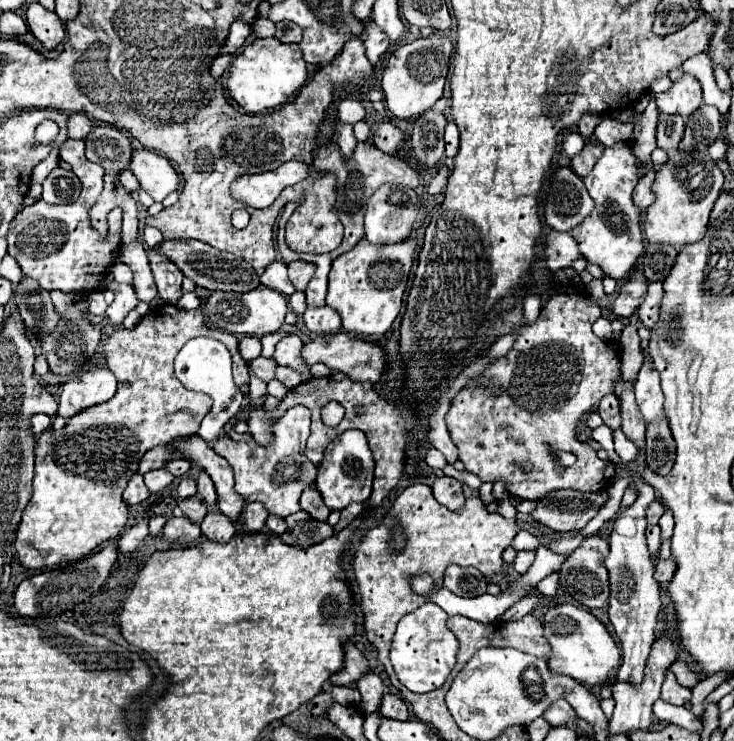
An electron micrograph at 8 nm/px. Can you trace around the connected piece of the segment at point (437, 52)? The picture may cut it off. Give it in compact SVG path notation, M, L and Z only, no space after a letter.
M430 35L426 39L416 39L408 45L398 47L392 53L382 75L382 93L388 111L398 119L412 119L428 111L442 97L452 51L454 45L448 35Z

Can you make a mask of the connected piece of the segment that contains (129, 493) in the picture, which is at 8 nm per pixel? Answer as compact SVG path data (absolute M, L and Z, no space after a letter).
M138 473L132 475L132 479L128 481L128 485L126 485L124 493L122 493L122 497L124 497L124 501L126 501L128 505L142 503L148 495L150 495L150 491L148 491L148 487L144 485L144 477L138 475Z

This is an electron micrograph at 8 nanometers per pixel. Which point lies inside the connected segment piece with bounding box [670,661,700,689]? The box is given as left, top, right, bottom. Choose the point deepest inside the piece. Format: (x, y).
(685, 675)

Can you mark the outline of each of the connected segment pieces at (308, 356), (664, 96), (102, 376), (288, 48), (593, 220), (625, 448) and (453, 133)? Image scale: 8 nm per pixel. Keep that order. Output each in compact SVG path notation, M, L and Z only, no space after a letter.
M344 331L312 339L310 343L306 343L302 347L302 359L304 359L306 367L312 367L314 363L324 363L328 369L340 371L340 373L344 373L348 379L352 379L356 383L364 383L364 381L376 383L380 379L382 371L384 371L384 365L386 365L386 355L378 345L366 343L362 339L356 339L356 337L350 337Z
M684 75L672 85L672 89L656 95L658 109L668 115L680 115L688 119L702 105L700 83L692 75Z
M94 369L64 383L58 397L58 415L74 417L86 407L108 401L116 393L116 377L110 369Z
M276 37L270 39L254 39L246 45L236 61L230 65L226 87L234 101L244 107L248 113L262 113L268 109L276 109L278 105L286 105L294 93L308 81L308 69L298 43L282 43Z
M616 143L606 147L602 157L596 161L594 169L584 177L584 185L590 191L596 207L582 221L580 229L570 231L570 235L578 241L580 253L602 267L602 271L616 281L628 279L634 271L634 265L644 255L644 241L642 241L642 211L632 201L632 191L638 183L638 171L642 163L632 153L628 143Z
M622 429L614 431L614 449L616 449L616 453L620 455L622 461L632 461L636 457L636 453L638 453L638 447L632 441L626 439Z
M448 123L446 125L446 155L448 157L454 157L456 151L458 151L458 143L460 143L460 137L458 137L458 127L454 123Z

